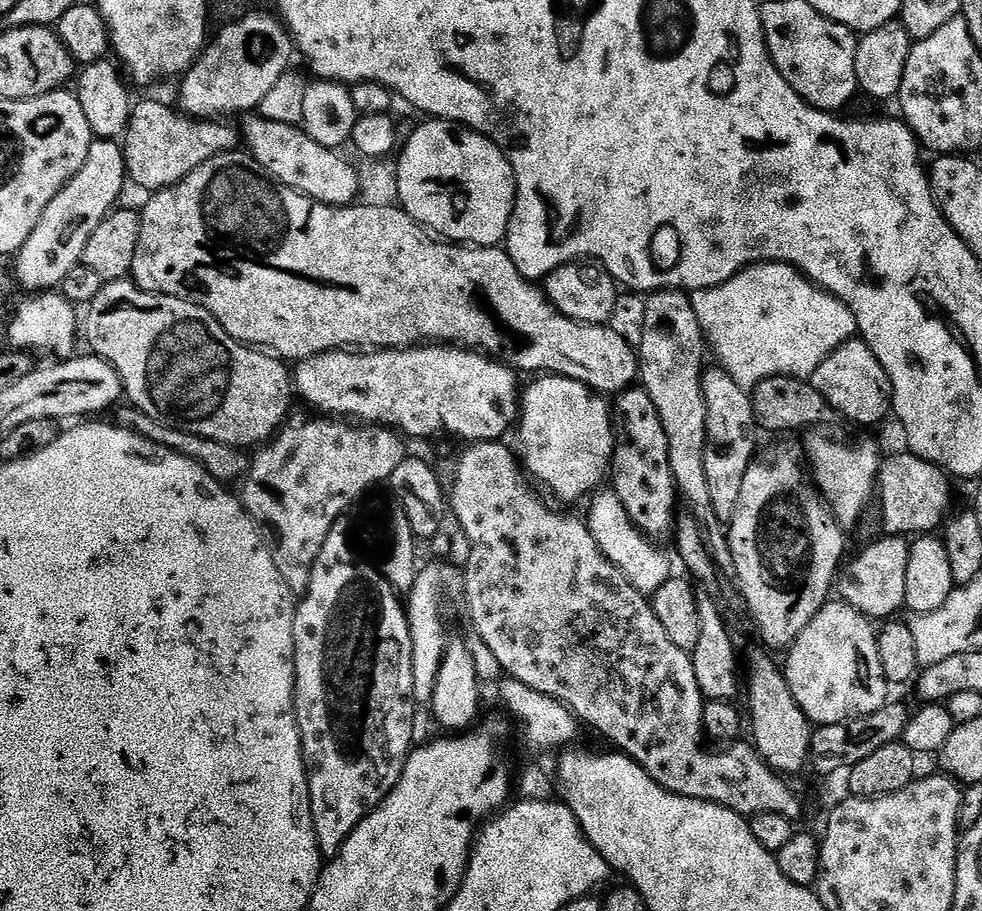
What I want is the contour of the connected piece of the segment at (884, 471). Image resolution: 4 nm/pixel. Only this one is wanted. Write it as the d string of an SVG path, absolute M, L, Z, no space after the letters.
M904 450L901 456L892 456L889 460L887 457L880 465L878 481L878 508L880 504L883 531L890 536L905 538L935 533L953 511L951 482L949 473L944 469L920 456L913 456L911 451Z

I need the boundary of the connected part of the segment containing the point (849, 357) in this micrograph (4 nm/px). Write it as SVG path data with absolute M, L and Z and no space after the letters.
M853 338L838 346L812 372L810 379L814 390L826 398L837 417L845 416L856 424L880 424L892 412L892 383L886 370L882 370L882 362L874 358L874 350L863 338Z

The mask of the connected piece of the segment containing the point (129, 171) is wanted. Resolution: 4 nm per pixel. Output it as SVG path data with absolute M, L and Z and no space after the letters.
M144 100L141 104L138 102L132 104L132 113L129 118L128 128L125 129L122 135L122 147L124 149L124 171L126 173L127 179L129 181L132 180L137 184L140 188L145 188L148 191L148 194L155 194L161 192L163 188L172 188L178 182L182 182L186 179L189 174L191 174L194 170L198 170L198 166L202 166L206 162L210 162L210 158L214 158L215 156L221 156L222 154L226 154L227 152L237 151L241 147L242 144L242 136L239 131L236 132L231 128L231 123L221 122L219 119L213 118L211 120L198 120L191 116L185 116L183 112L177 110L175 107L172 108L168 104L163 104L160 100Z

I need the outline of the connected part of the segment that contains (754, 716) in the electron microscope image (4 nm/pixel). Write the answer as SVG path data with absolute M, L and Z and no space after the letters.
M767 647L743 649L742 664L748 667L748 676L746 672L746 696L748 692L748 712L746 708L746 720L752 723L752 737L750 743L762 759L785 778L793 778L805 767L809 767L812 759L812 733L814 725L812 719L798 706L794 694L790 690L790 682L784 676L784 669L778 663L771 651Z

